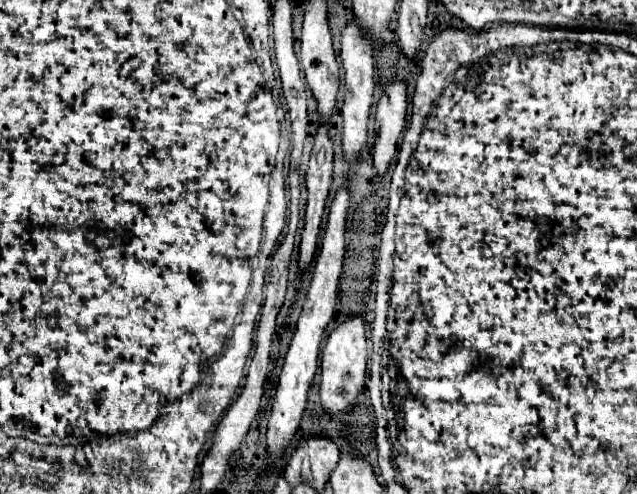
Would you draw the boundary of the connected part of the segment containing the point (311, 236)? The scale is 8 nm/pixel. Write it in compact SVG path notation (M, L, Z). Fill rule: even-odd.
M319 125L315 135L315 145L309 157L309 169L305 173L309 197L307 197L307 211L305 211L305 229L299 249L301 271L313 261L313 255L317 251L317 235L321 227L325 201L329 195L331 169L333 169L333 143L327 135L327 127Z

